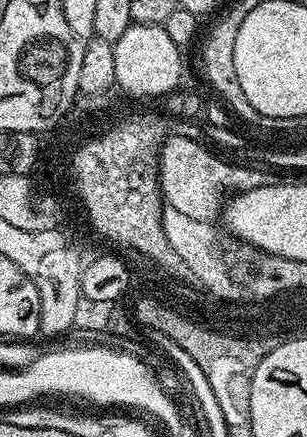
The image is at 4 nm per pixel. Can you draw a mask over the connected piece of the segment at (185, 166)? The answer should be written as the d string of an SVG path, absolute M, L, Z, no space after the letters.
M170 134L161 147L158 159L158 176L161 178L161 194L168 206L179 209L186 217L195 217L208 223L222 214L227 197L242 191L271 187L275 182L274 172L241 161L228 163L213 151L204 147L204 142L188 140L187 137Z

